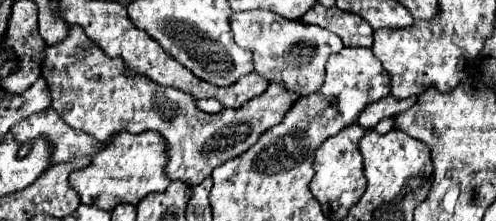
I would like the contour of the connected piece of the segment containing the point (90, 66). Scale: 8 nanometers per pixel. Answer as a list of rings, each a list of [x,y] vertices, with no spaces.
[[[76,25],[70,27],[70,35],[64,41],[52,47],[48,45],[44,53],[42,75],[52,93],[52,107],[60,111],[60,117],[70,127],[100,141],[122,129],[130,133],[136,129],[160,133],[168,145],[164,173],[170,181],[182,181],[188,187],[200,185],[212,175],[214,167],[250,149],[266,129],[282,121],[284,113],[298,99],[298,95],[288,95],[278,83],[270,83],[260,97],[250,99],[246,105],[210,115],[196,109],[190,95],[128,73],[120,59],[108,59]]]

